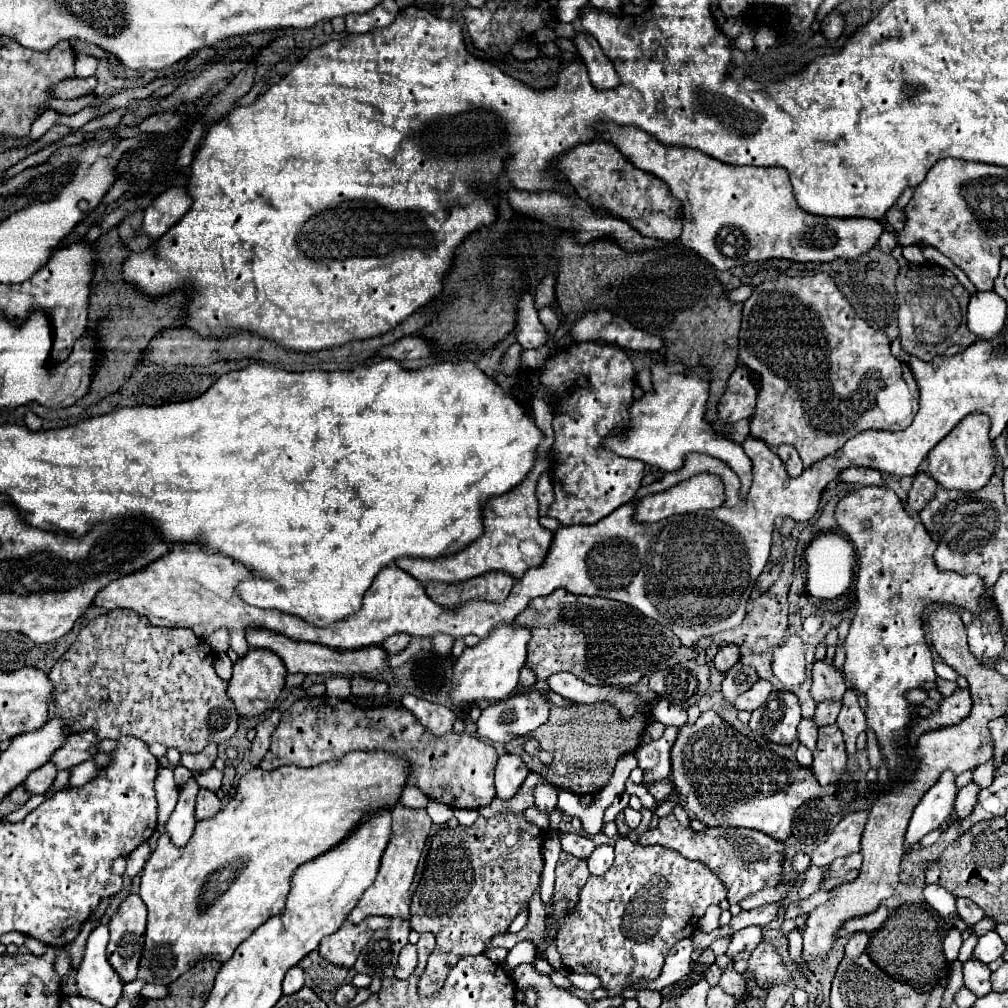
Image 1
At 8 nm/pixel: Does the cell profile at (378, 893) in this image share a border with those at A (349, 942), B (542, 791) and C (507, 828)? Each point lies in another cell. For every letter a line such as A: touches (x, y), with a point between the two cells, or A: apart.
A: touches (367, 917)
B: apart
C: touches (410, 907)

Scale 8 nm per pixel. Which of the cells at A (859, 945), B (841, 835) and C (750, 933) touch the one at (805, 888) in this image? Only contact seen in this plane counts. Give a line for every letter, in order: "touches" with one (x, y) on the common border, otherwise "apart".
A: apart
B: touches (819, 866)
C: apart

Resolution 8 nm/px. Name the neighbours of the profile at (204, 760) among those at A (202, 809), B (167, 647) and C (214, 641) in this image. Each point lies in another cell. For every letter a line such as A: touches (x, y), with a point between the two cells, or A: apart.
A: apart
B: touches (201, 749)
C: apart

